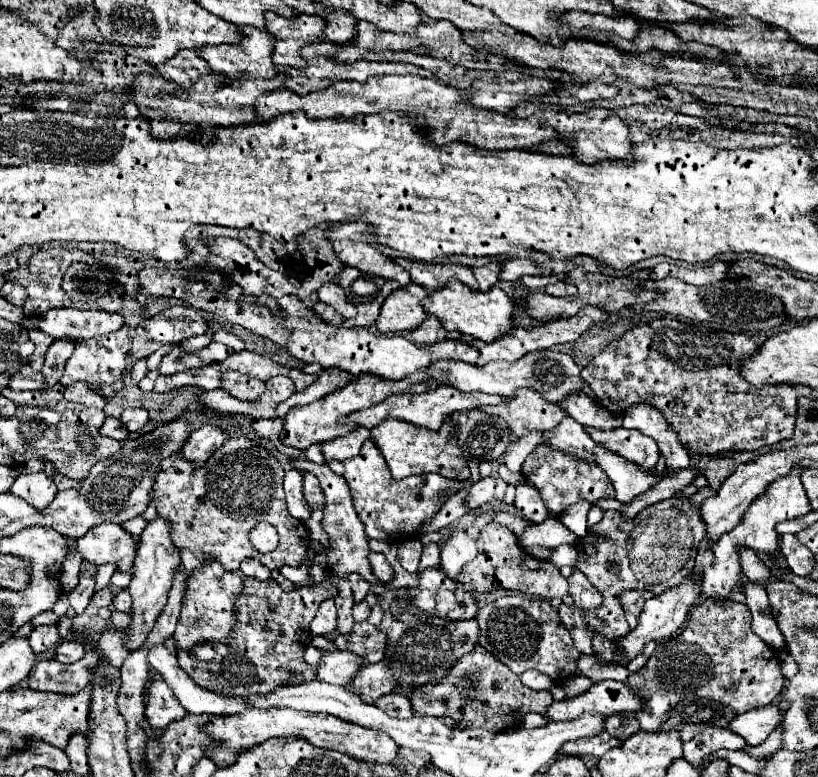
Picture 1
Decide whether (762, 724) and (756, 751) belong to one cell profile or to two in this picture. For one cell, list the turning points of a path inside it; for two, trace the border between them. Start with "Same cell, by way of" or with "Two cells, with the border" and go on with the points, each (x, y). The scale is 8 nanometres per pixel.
Two cells, with the border (749, 745), (759, 746), (779, 725), (782, 724)

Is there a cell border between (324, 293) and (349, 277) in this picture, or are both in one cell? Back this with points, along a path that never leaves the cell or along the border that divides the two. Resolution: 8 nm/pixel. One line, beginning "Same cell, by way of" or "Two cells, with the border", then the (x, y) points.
Two cells, with the border (334, 278), (344, 289), (347, 299), (356, 307), (356, 317)

